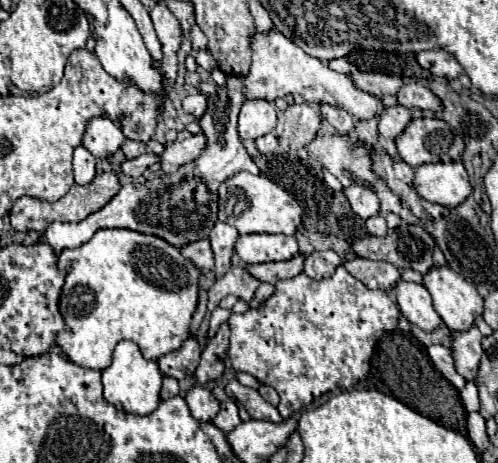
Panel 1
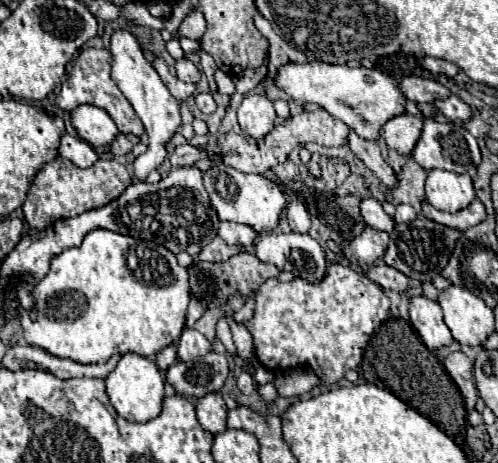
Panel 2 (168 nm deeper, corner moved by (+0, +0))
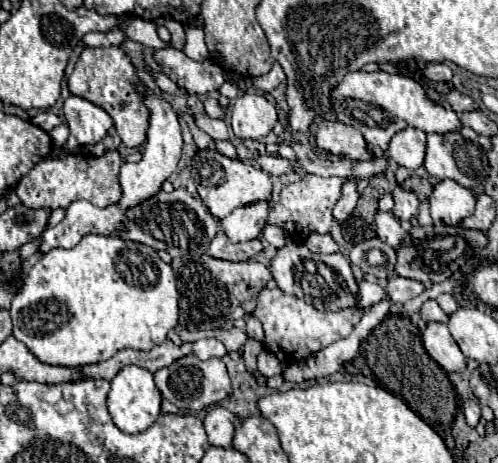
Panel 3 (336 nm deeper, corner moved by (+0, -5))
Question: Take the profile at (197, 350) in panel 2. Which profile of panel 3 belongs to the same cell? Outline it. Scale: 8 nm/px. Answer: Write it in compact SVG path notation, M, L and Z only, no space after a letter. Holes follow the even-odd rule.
M198 339L192 343L192 353L198 359L210 359L210 357L224 357L226 349L216 339Z

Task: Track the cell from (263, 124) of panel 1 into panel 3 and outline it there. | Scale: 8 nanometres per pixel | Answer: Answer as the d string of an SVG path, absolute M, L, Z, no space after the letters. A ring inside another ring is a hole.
M242 95L232 111L232 129L238 139L260 139L272 131L276 119L276 107L264 95Z

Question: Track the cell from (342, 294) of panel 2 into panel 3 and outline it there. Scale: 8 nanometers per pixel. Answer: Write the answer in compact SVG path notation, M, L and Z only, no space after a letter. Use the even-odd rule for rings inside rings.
M264 287L260 291L260 295L258 295L258 307L256 307L256 311L252 315L258 317L262 327L264 327L264 347L268 351L272 351L280 361L282 361L282 353L296 359L296 361L300 361L300 359L310 357L312 353L322 351L330 343L348 337L352 333L354 325L368 311L370 311L370 307L360 309L358 301L356 301L354 307L342 309L338 313L318 311L314 305L306 303L304 299L298 299L296 295L288 295L278 287L274 287L274 289Z

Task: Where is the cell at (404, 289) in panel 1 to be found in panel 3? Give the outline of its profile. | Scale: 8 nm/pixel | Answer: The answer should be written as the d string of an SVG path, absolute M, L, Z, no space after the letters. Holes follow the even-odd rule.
M432 321L426 323L426 329L422 331L422 343L428 355L444 369L444 371L462 371L466 367L466 359L460 353L460 347L456 341L452 341L452 335L448 333L448 327L444 323Z

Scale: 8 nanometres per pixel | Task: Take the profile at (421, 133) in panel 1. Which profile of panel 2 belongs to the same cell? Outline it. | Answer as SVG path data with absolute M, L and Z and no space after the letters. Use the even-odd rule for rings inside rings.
M426 120L424 122L424 130L422 136L412 152L414 162L418 162L424 170L434 170L434 168L442 168L442 170L450 170L450 172L470 172L474 170L482 156L480 156L480 148L476 138L460 124L440 124L436 120Z

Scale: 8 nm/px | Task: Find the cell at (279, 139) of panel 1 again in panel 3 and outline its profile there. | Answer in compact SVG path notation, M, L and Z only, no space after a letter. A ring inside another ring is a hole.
M322 121L314 125L314 137L318 149L330 155L348 159L368 159L364 137L350 125L344 125L340 121Z

